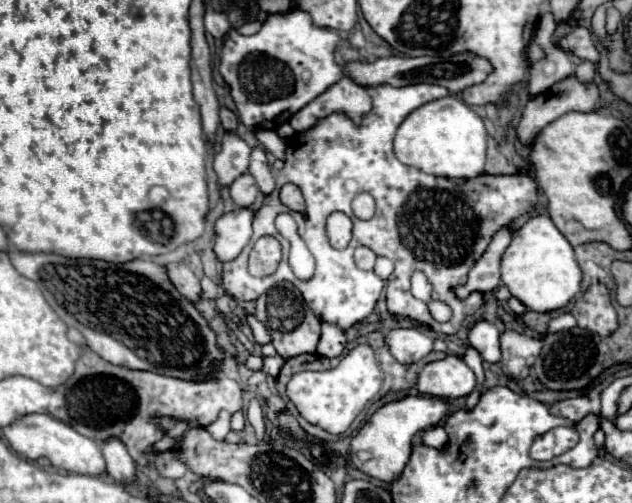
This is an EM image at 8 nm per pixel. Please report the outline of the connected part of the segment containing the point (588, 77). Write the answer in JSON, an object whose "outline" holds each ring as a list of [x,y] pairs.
{"outline":[[[581,62],[575,70],[575,78],[581,82],[591,82],[593,76],[595,76],[595,64],[591,62]]]}

